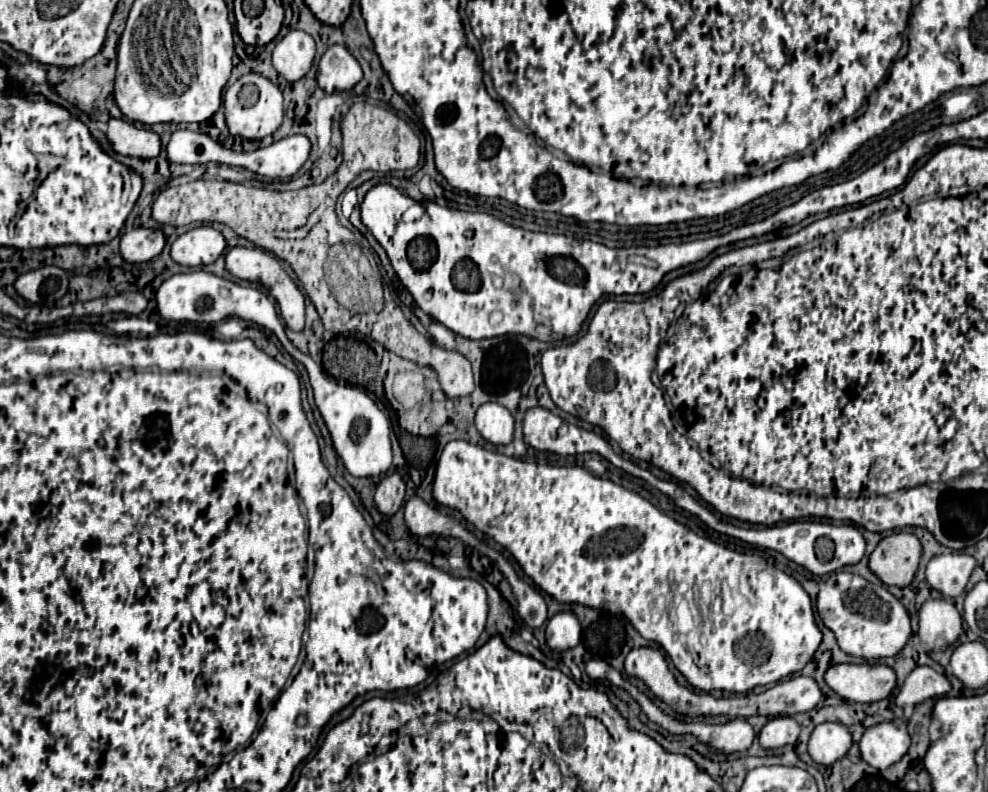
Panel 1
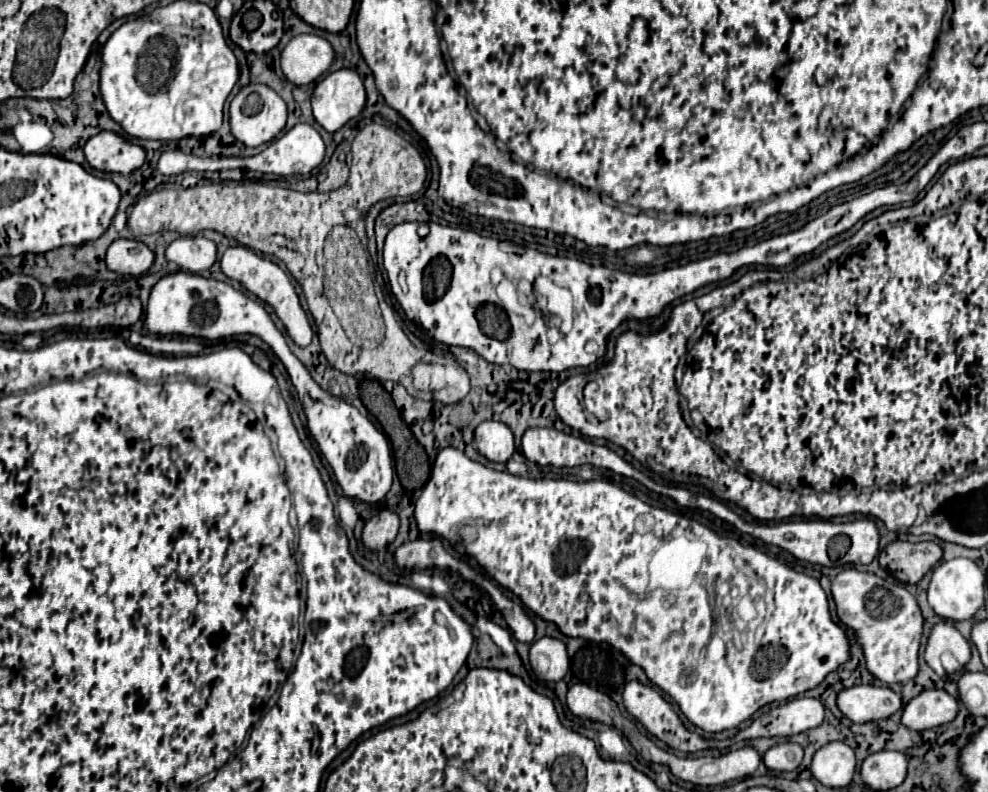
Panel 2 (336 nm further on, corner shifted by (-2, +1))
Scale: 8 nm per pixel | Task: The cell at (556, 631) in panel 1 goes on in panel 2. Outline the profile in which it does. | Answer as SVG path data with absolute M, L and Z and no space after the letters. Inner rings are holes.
M543 636L541 640L533 642L529 650L529 660L535 674L547 682L561 680L569 670L567 648L559 638Z

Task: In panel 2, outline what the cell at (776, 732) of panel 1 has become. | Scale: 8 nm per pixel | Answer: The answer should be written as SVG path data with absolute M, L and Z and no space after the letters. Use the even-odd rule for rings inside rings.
M797 742L775 744L763 756L765 766L769 770L775 770L775 772L795 770L801 764L801 760L803 760L803 748Z

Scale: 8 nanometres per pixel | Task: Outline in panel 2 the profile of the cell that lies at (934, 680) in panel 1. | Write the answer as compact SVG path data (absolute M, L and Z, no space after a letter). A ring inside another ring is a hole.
M931 688L919 692L905 704L901 722L911 730L927 730L951 722L957 716L957 710L957 698L941 688Z

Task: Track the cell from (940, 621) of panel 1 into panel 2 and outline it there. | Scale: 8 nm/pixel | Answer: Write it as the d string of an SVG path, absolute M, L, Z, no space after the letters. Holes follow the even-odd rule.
M941 620L933 626L927 648L925 662L939 674L955 674L959 672L971 658L971 644L963 638L963 634L949 620Z

